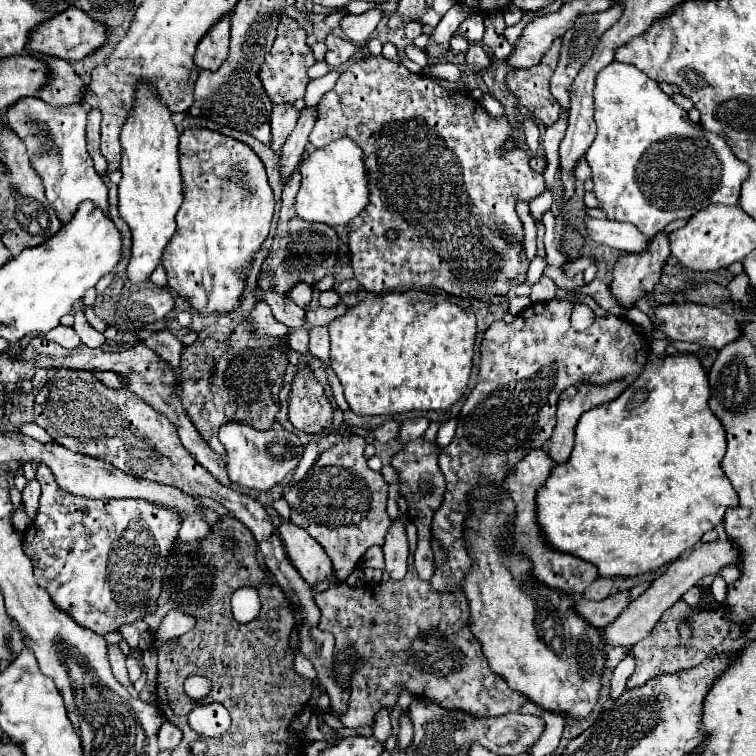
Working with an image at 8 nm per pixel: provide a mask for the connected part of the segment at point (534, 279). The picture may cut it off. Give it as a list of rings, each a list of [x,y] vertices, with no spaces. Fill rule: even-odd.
[[[535,257],[531,263],[529,263],[529,273],[527,273],[527,283],[529,285],[535,285],[539,283],[541,275],[543,275],[543,269],[547,267],[547,261],[541,259],[541,257]]]

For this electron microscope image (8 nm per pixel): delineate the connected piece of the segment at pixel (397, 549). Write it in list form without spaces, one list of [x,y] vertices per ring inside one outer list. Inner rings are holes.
[[[399,517],[391,523],[385,543],[385,571],[391,575],[391,579],[403,579],[407,573],[407,555],[409,555],[409,545],[407,545],[407,535],[405,535],[405,519]]]

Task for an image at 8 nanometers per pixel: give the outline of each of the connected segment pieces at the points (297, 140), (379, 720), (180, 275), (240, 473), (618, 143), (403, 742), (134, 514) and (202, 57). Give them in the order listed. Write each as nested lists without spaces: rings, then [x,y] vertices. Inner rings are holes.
[[[317,107],[299,111],[299,121],[281,149],[281,161],[279,161],[281,177],[289,177],[293,173],[293,169],[299,165],[299,161],[303,159],[305,147],[309,143],[311,127],[315,125],[315,111],[317,111]]]
[[[381,709],[381,711],[377,712],[373,731],[373,736],[383,744],[392,733],[389,712],[386,709]]]
[[[189,127],[181,133],[179,163],[183,177],[183,205],[177,213],[177,231],[163,253],[169,287],[173,287],[179,295],[185,295],[193,309],[203,315],[213,311],[233,311],[239,307],[239,299],[243,295],[243,279],[249,271],[247,259],[265,241],[273,219],[275,201],[265,167],[249,145],[201,127]]]
[[[227,423],[219,429],[219,441],[227,449],[227,471],[229,479],[237,485],[267,491],[273,485],[281,483],[291,471],[297,469],[305,445],[301,443],[299,435],[285,429],[269,429],[269,431],[255,431],[253,427],[241,423]]]
[[[615,61],[597,75],[595,123],[597,137],[585,157],[593,171],[593,193],[599,201],[599,209],[607,213],[607,219],[633,223],[651,239],[671,221],[689,219],[709,205],[739,203],[739,191],[749,175],[749,167],[731,153],[719,135],[707,133],[701,125],[693,125],[687,111],[675,105],[671,97],[637,67]]]
[[[407,715],[401,717],[401,729],[399,729],[397,739],[399,739],[399,747],[401,747],[401,749],[409,747],[409,743],[411,743],[411,721],[409,721]]]
[[[37,467],[37,481],[41,483],[39,511],[35,521],[25,529],[23,551],[35,567],[35,581],[47,589],[57,607],[67,611],[79,625],[105,635],[117,631],[123,623],[133,623],[145,613],[155,611],[155,601],[161,591],[163,565],[169,549],[177,539],[181,527],[179,515],[175,511],[165,511],[165,507],[155,507],[153,503],[143,503],[143,499],[85,499],[63,491],[49,467]]]
[[[223,15],[223,19],[219,19],[219,23],[215,23],[215,27],[211,27],[211,31],[207,31],[207,35],[199,41],[193,55],[199,69],[215,71],[221,67],[229,55],[229,29],[229,15]]]

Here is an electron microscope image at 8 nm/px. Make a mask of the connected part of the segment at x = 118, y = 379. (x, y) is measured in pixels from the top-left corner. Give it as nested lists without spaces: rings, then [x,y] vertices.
[[[93,369],[93,375],[105,385],[105,387],[111,387],[111,389],[119,389],[119,387],[129,387],[129,383],[115,371],[99,371],[99,369]]]

